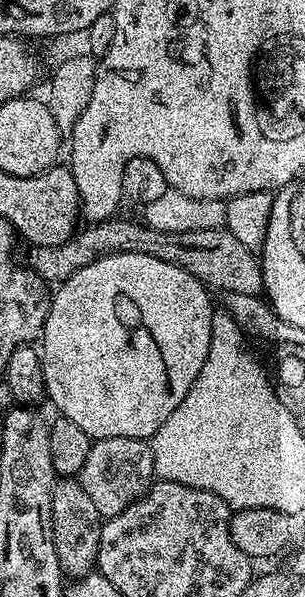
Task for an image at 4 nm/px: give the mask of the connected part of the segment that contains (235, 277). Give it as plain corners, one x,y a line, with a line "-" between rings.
112,216
104,222
88,225
86,227
88,230
80,229
75,237
60,246
31,246
27,258
25,257
26,265
37,276
41,276
44,282
58,284
69,280
73,272
81,272
81,268
89,268
89,264
105,256
118,254
157,256
157,260
165,260
167,264
183,266
212,291
223,290
224,295
263,294
263,263
260,255
254,250
245,248
245,244
237,241
237,236
233,236
233,232
224,227
166,234
147,225
143,220
134,222
131,218
123,217

